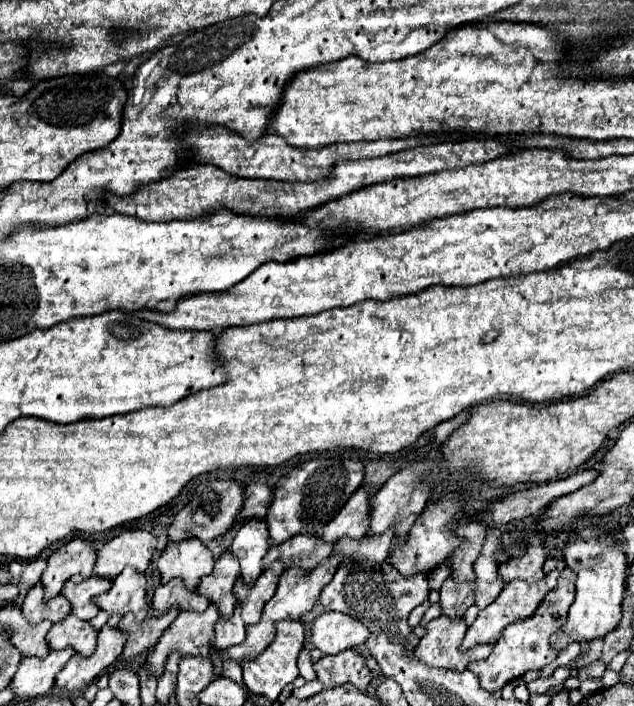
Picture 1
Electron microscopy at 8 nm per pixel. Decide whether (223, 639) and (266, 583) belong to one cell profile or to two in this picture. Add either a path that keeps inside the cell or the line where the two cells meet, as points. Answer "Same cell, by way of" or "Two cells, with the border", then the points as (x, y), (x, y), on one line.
Two cells, with the border (237, 604), (242, 604), (241, 616), (244, 620), (244, 623), (247, 626)

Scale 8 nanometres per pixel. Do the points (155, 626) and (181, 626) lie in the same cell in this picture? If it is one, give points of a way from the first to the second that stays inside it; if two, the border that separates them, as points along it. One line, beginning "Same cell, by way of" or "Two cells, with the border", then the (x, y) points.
Two cells, with the border (143, 659), (144, 655), (158, 644), (160, 637), (163, 637), (166, 629), (170, 627), (172, 621), (179, 615), (179, 612)

